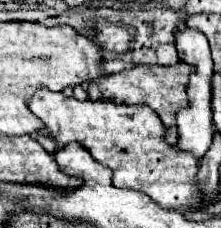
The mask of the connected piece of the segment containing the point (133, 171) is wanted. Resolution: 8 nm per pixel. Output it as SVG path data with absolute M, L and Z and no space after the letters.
M40 89L28 103L30 111L42 119L42 123L46 125L46 129L50 131L50 135L54 137L54 141L62 147L66 143L78 141L82 145L86 145L86 149L90 151L90 155L110 167L114 171L114 187L122 187L122 189L134 189L134 191L142 191L148 197L152 197L160 207L172 207L172 209L186 209L186 207L196 207L202 203L204 195L202 189L196 187L196 173L200 167L200 161L196 155L188 153L188 151L178 151L176 147L166 143L166 127L164 123L158 119L158 113L152 111L146 105L116 105L110 101L78 101L74 97L66 97L64 93L52 93L48 89Z

